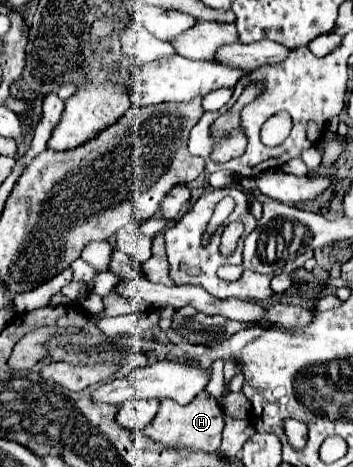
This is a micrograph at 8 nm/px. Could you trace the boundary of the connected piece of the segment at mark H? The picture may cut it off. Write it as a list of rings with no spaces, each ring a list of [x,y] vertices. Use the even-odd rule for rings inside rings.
[[[200,391],[188,405],[178,405],[170,399],[160,401],[158,415],[152,423],[148,423],[142,431],[142,437],[152,439],[160,447],[176,447],[176,449],[192,449],[192,451],[218,451],[222,439],[222,411],[216,405],[216,399]]]

